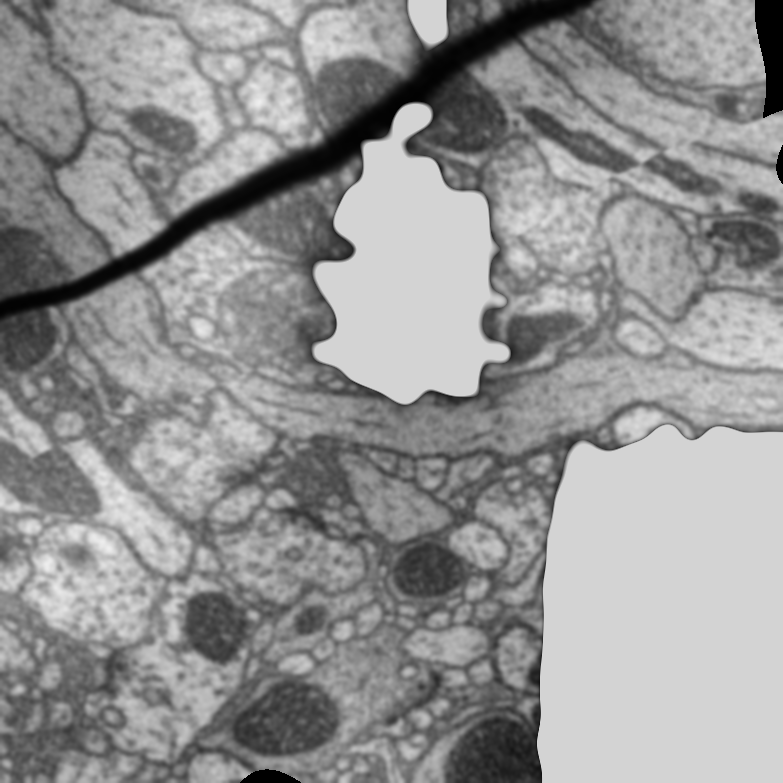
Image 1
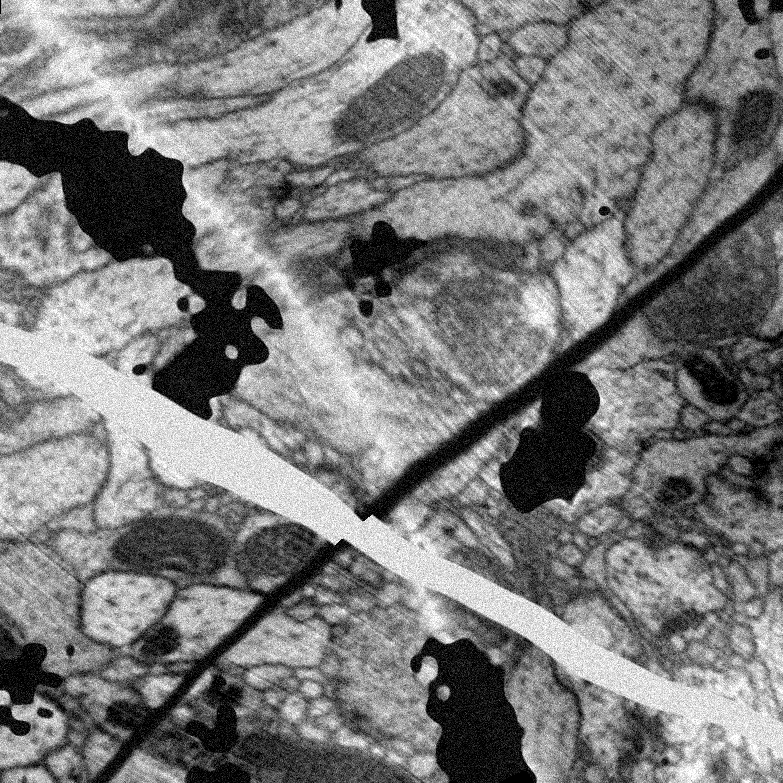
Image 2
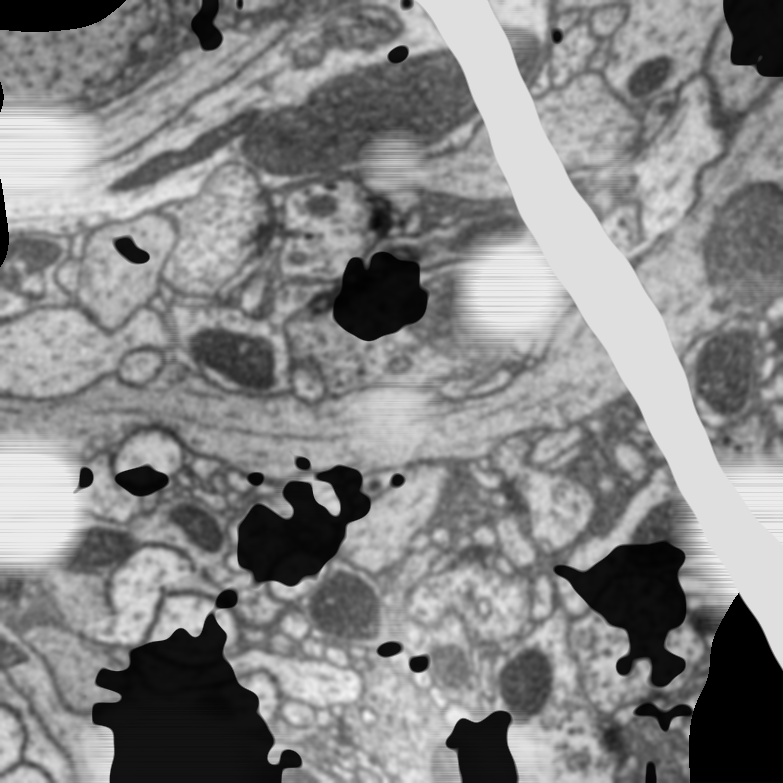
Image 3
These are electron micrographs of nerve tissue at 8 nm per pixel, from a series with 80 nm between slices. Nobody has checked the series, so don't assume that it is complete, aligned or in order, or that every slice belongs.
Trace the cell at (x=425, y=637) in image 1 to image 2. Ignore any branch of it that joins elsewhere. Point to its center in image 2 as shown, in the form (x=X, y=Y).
(x=255, y=638)

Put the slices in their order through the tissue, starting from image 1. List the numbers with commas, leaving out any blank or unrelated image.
1, 3, 2

